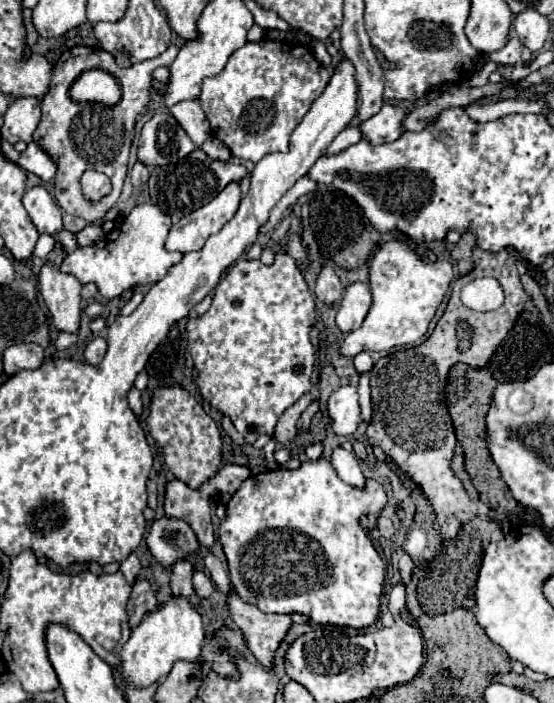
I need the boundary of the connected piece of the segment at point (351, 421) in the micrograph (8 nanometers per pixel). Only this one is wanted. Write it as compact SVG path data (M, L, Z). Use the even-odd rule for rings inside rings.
M341 386L329 398L329 418L333 420L333 430L339 436L351 436L361 422L359 394L355 386Z

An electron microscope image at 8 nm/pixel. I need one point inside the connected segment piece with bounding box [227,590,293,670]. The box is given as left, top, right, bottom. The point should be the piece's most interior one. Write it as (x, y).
(264, 632)

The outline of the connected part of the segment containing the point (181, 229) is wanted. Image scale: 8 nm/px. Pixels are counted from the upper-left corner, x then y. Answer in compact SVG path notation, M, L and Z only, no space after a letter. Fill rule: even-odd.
M239 182L227 184L227 188L219 192L209 204L181 218L171 228L165 248L171 252L179 250L183 254L199 250L211 234L217 234L235 216L239 202L241 202Z

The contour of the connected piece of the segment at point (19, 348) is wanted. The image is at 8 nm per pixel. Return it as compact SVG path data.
M15 344L3 353L3 371L13 376L19 370L39 368L43 364L43 348L39 344Z

